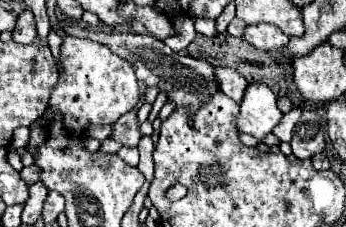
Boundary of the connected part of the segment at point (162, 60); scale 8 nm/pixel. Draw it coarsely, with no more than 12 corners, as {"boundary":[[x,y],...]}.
{"boundary":[[92,32],[68,36],[108,46],[146,86],[198,108],[218,90],[206,60],[174,54],[146,34]]}

